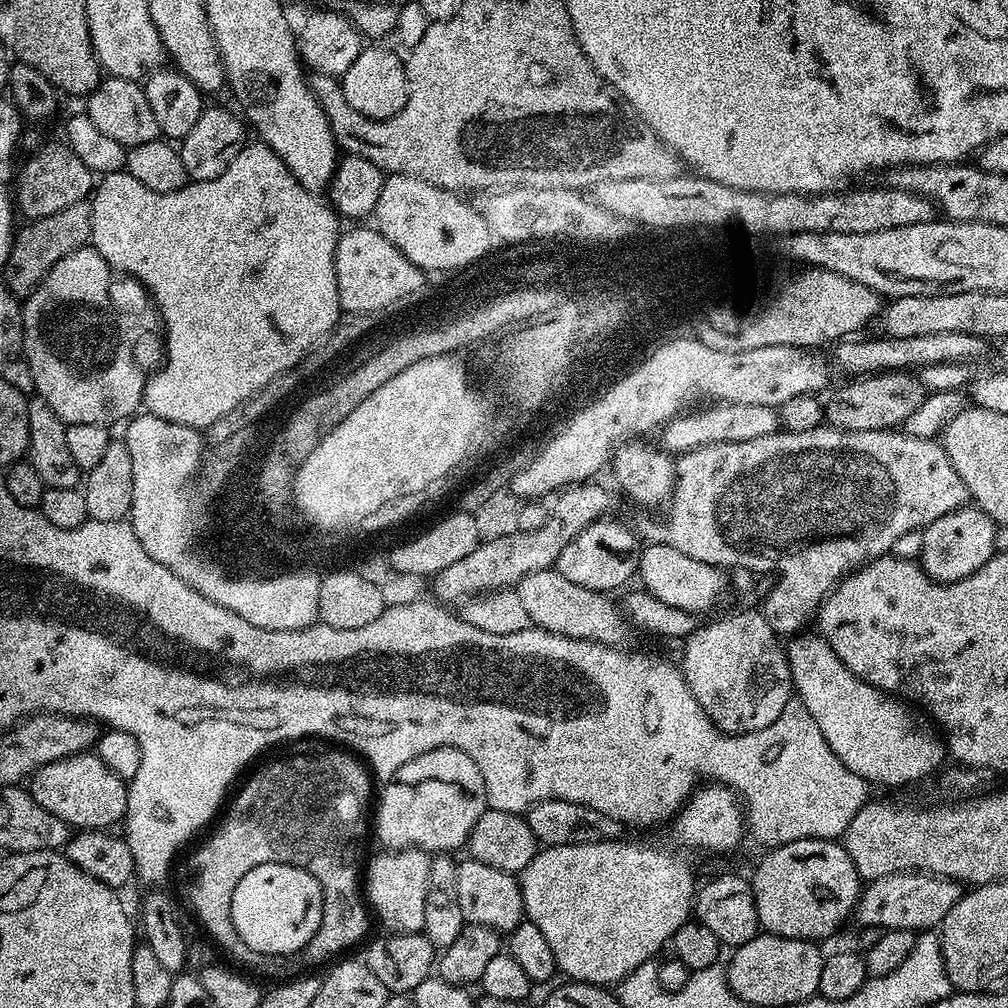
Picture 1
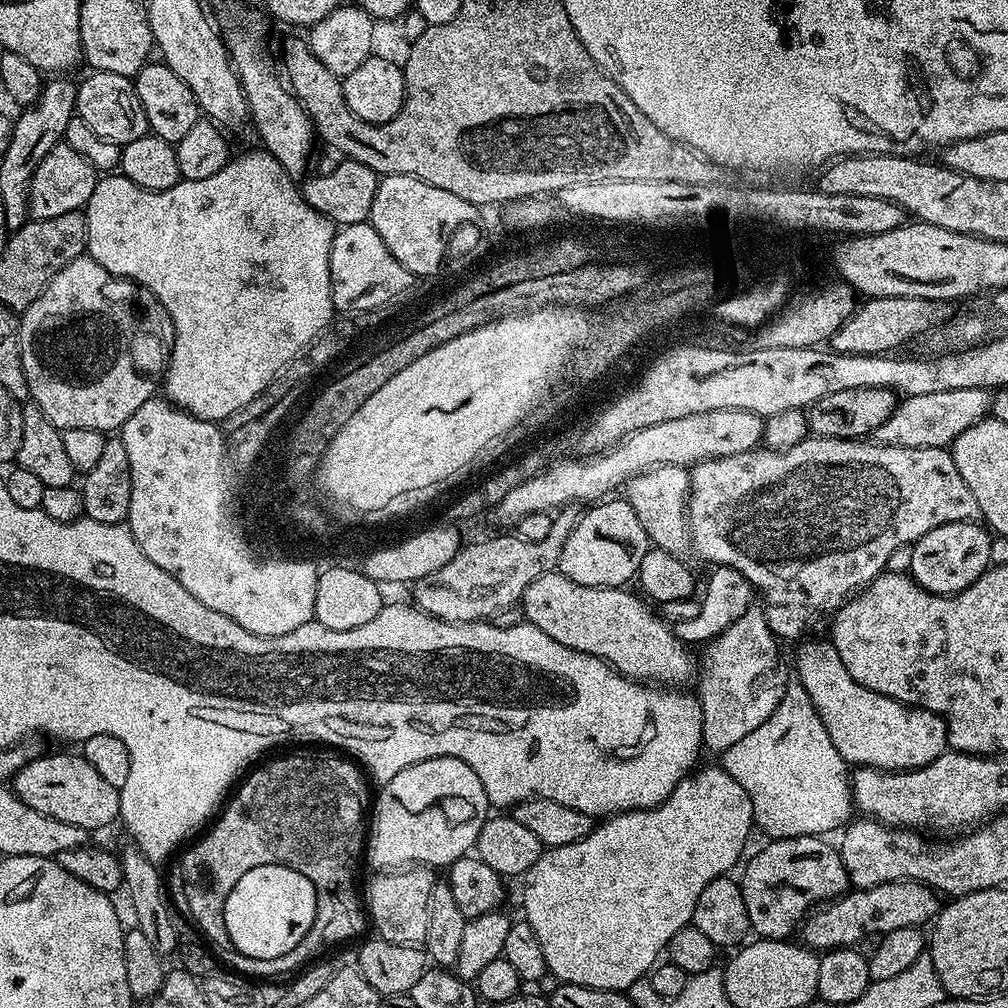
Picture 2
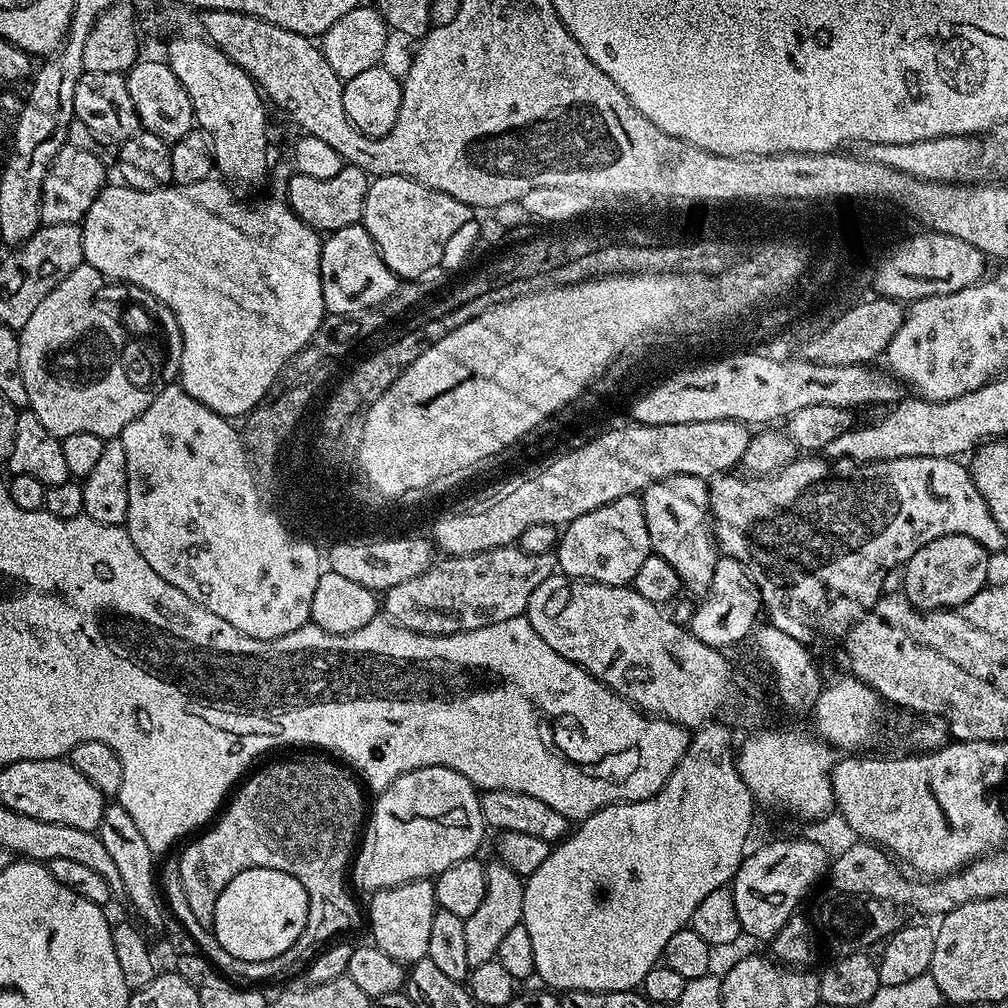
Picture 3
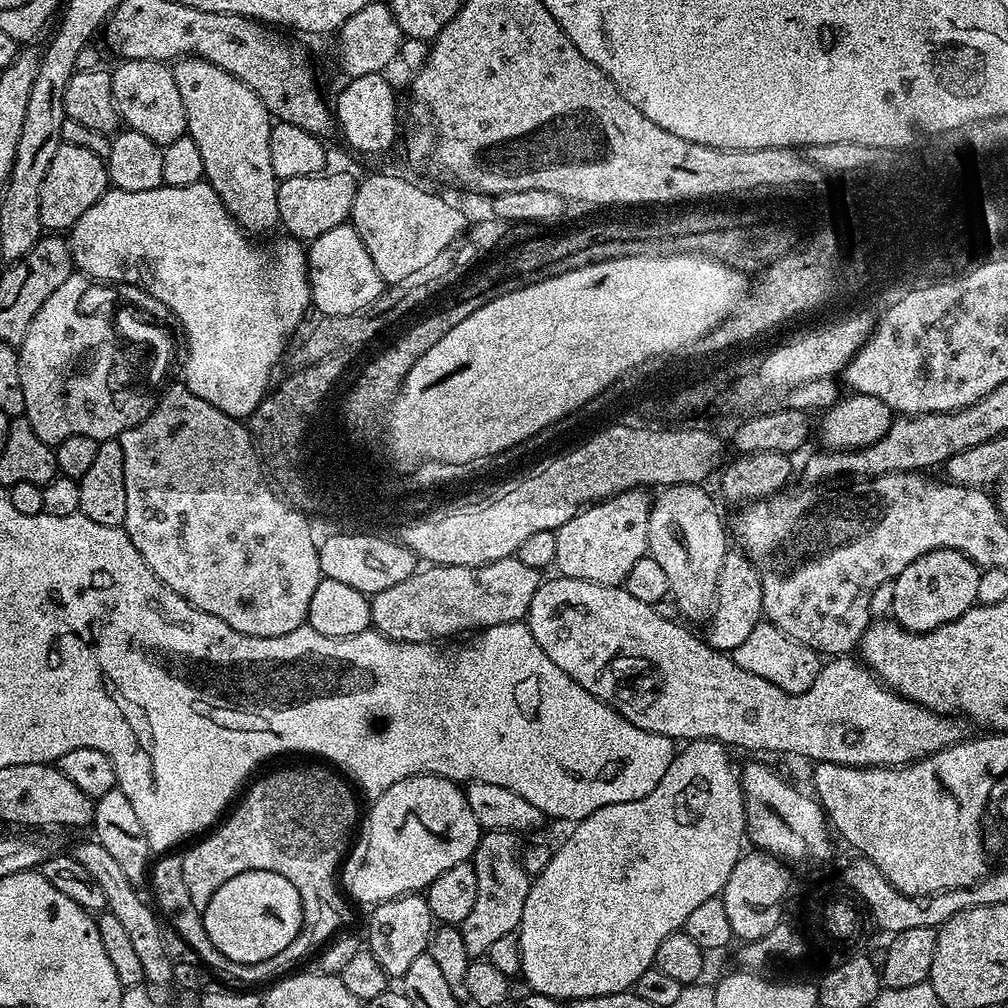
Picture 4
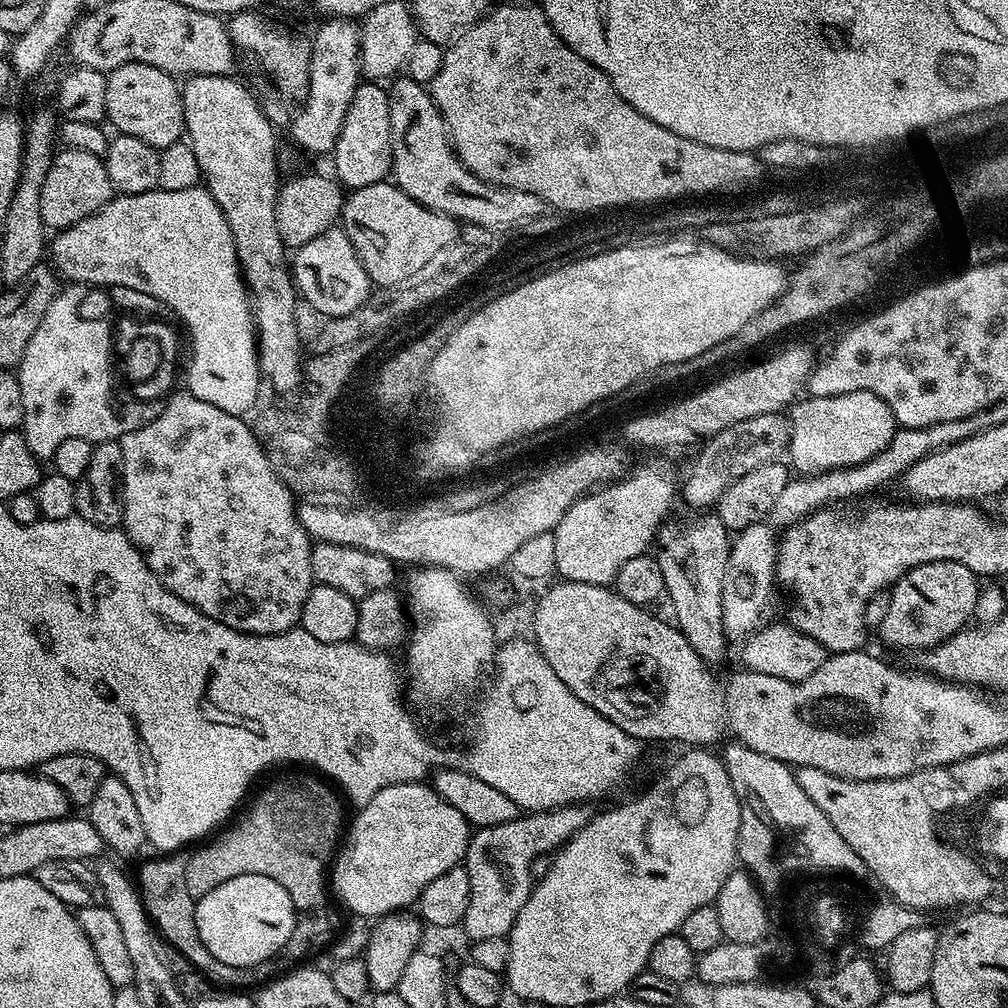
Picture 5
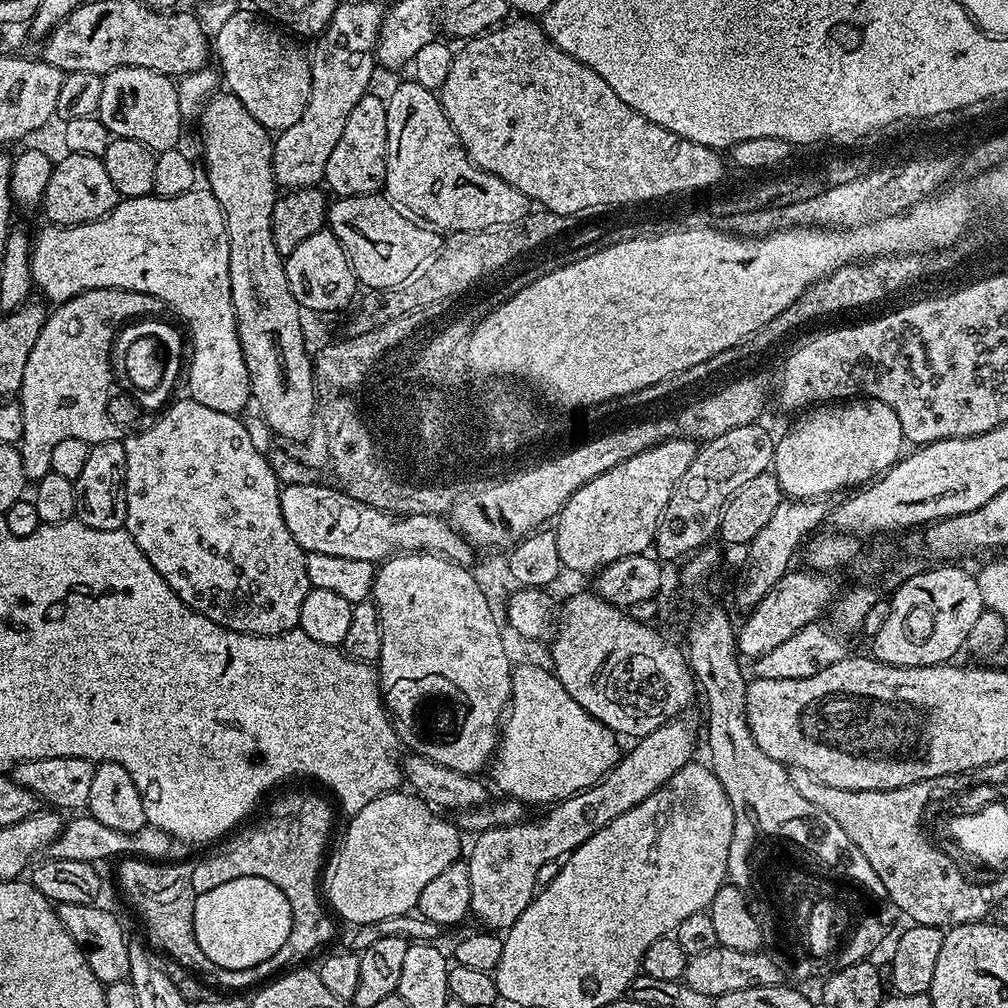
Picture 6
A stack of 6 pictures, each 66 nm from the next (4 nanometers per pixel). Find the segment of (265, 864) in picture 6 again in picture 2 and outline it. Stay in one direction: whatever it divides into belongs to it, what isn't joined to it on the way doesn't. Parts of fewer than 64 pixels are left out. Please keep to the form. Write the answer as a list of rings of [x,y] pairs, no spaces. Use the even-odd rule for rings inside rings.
[[[332,750],[320,751],[324,752],[292,752],[289,756],[280,756],[262,765],[257,772],[249,771],[235,789],[236,797],[234,792],[211,827],[203,833],[205,836],[180,860],[180,872],[184,875],[184,900],[188,903],[193,922],[200,927],[201,934],[205,936],[203,939],[209,945],[217,944],[225,949],[229,947],[229,942],[224,929],[224,898],[227,892],[234,890],[234,882],[238,882],[246,870],[254,870],[254,866],[263,864],[285,864],[290,866],[290,870],[298,870],[298,874],[306,874],[306,878],[310,878],[310,886],[314,886],[316,895],[314,922],[297,948],[267,960],[266,968],[272,976],[295,973],[319,961],[327,948],[365,935],[366,908],[361,893],[360,896],[356,893],[356,871],[360,864],[362,868],[362,857],[366,852],[366,813],[370,808],[368,788],[364,785],[366,776],[347,755]]]

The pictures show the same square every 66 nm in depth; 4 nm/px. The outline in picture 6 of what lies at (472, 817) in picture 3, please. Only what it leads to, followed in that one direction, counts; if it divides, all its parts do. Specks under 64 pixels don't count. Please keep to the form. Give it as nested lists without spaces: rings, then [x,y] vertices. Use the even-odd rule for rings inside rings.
[[[408,790],[387,792],[374,798],[374,802],[362,806],[362,810],[358,810],[358,814],[347,821],[348,829],[336,852],[336,860],[329,859],[322,872],[322,892],[331,911],[337,917],[340,915],[342,919],[349,920],[352,926],[409,915],[416,908],[422,889],[437,874],[442,874],[446,866],[461,859],[461,829],[453,821],[452,825],[444,816],[447,815],[441,814],[423,798]]]

